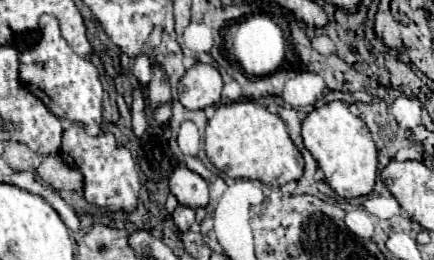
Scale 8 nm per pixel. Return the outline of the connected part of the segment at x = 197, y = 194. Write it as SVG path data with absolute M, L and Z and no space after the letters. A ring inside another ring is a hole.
M182 164L170 174L170 192L180 204L190 204L192 208L206 208L208 204L208 182Z

